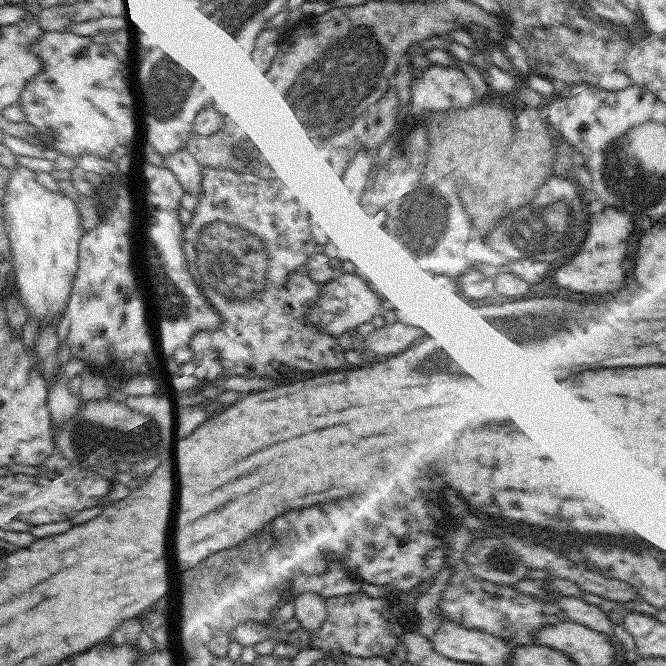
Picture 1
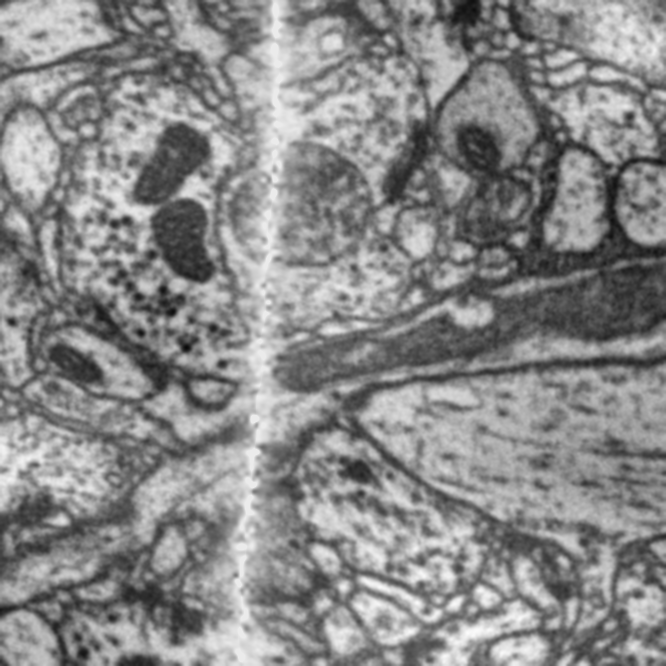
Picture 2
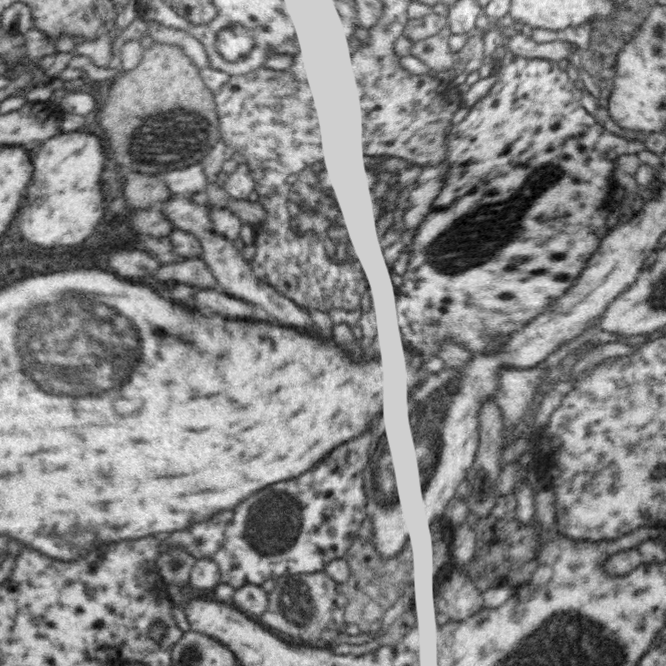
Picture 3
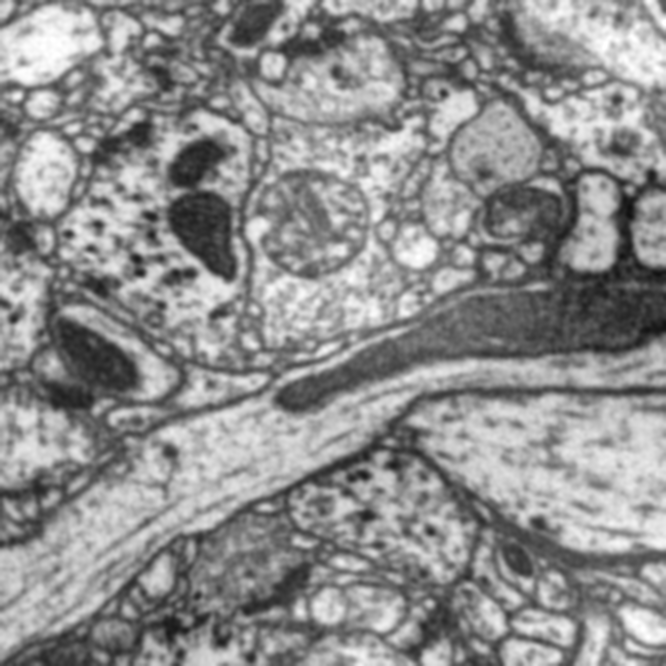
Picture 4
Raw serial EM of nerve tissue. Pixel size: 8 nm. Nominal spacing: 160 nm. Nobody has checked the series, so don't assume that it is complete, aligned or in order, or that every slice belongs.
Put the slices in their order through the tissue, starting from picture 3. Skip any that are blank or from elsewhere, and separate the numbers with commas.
3, 2, 4, 1

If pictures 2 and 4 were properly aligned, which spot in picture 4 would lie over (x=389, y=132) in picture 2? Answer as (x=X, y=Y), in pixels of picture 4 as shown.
(x=396, y=154)

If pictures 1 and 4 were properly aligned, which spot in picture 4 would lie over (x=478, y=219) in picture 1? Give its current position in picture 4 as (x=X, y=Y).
(x=488, y=207)

